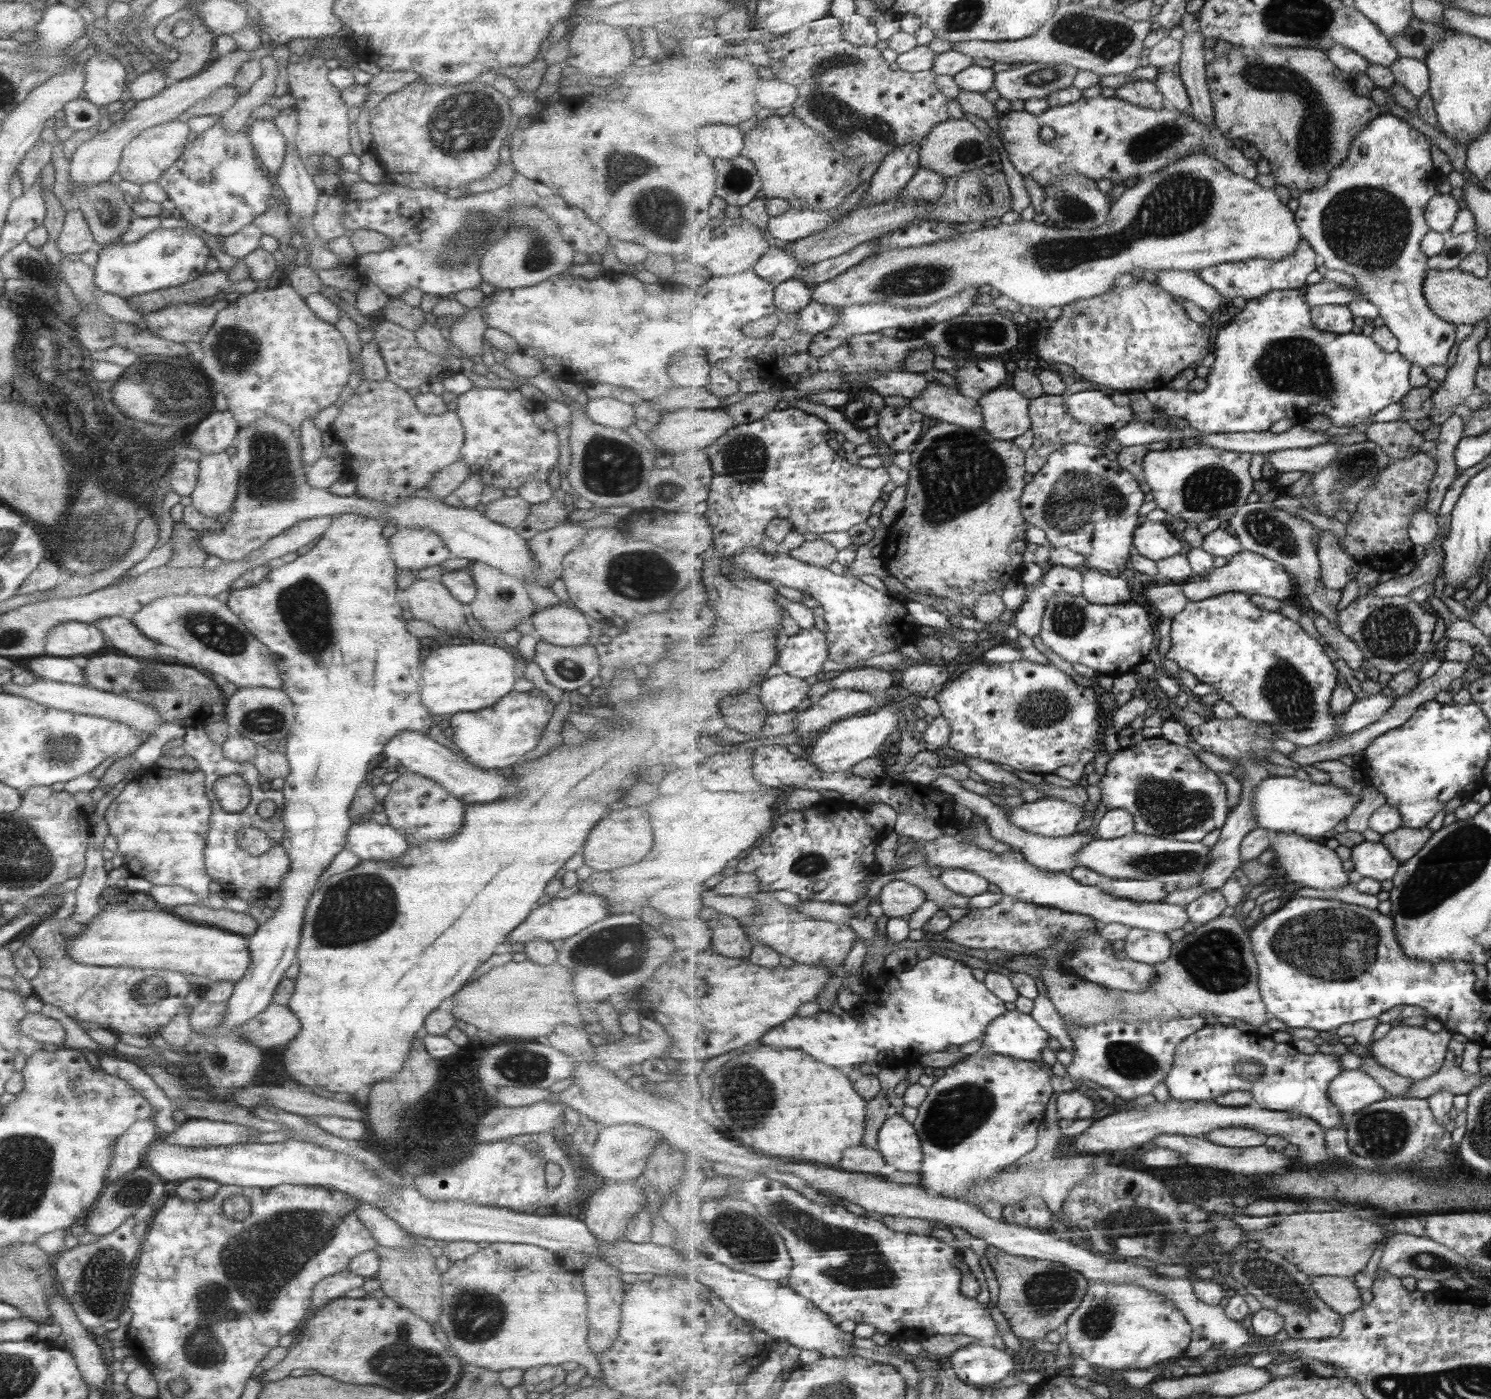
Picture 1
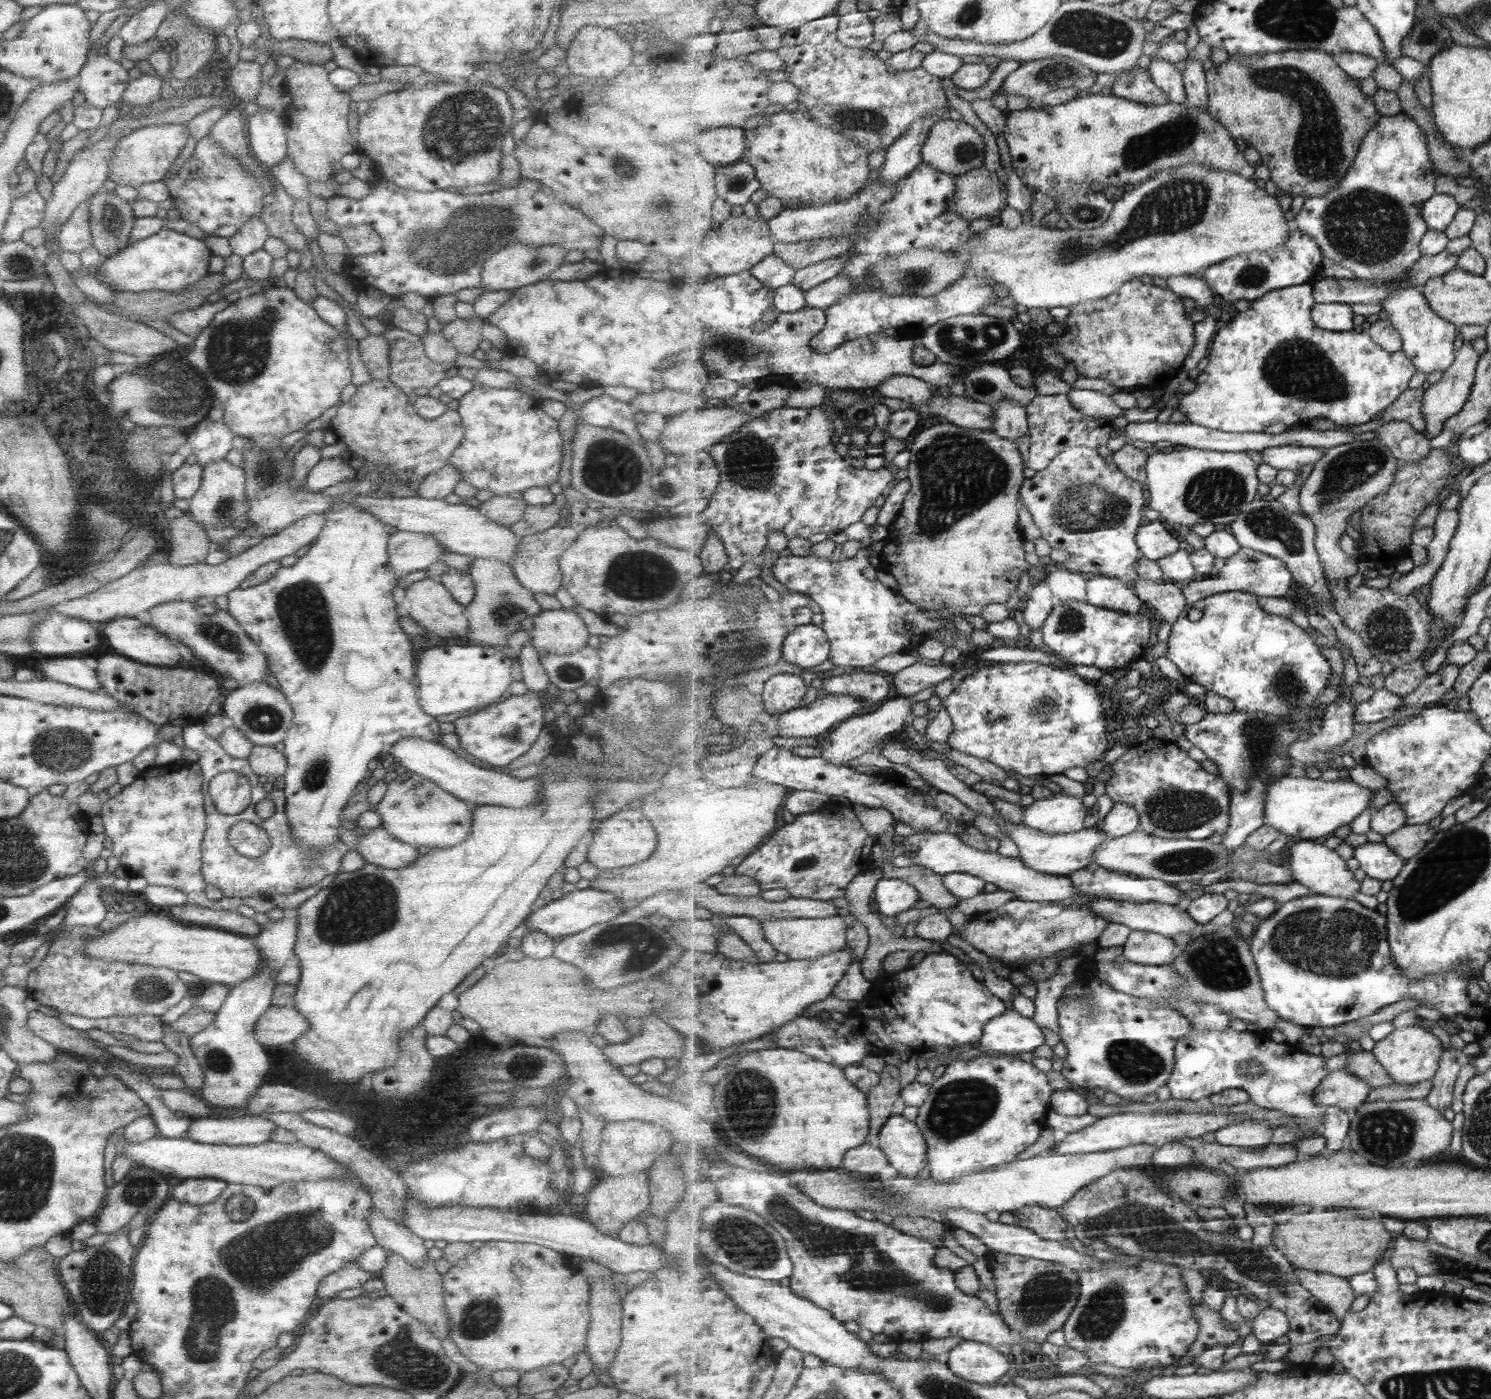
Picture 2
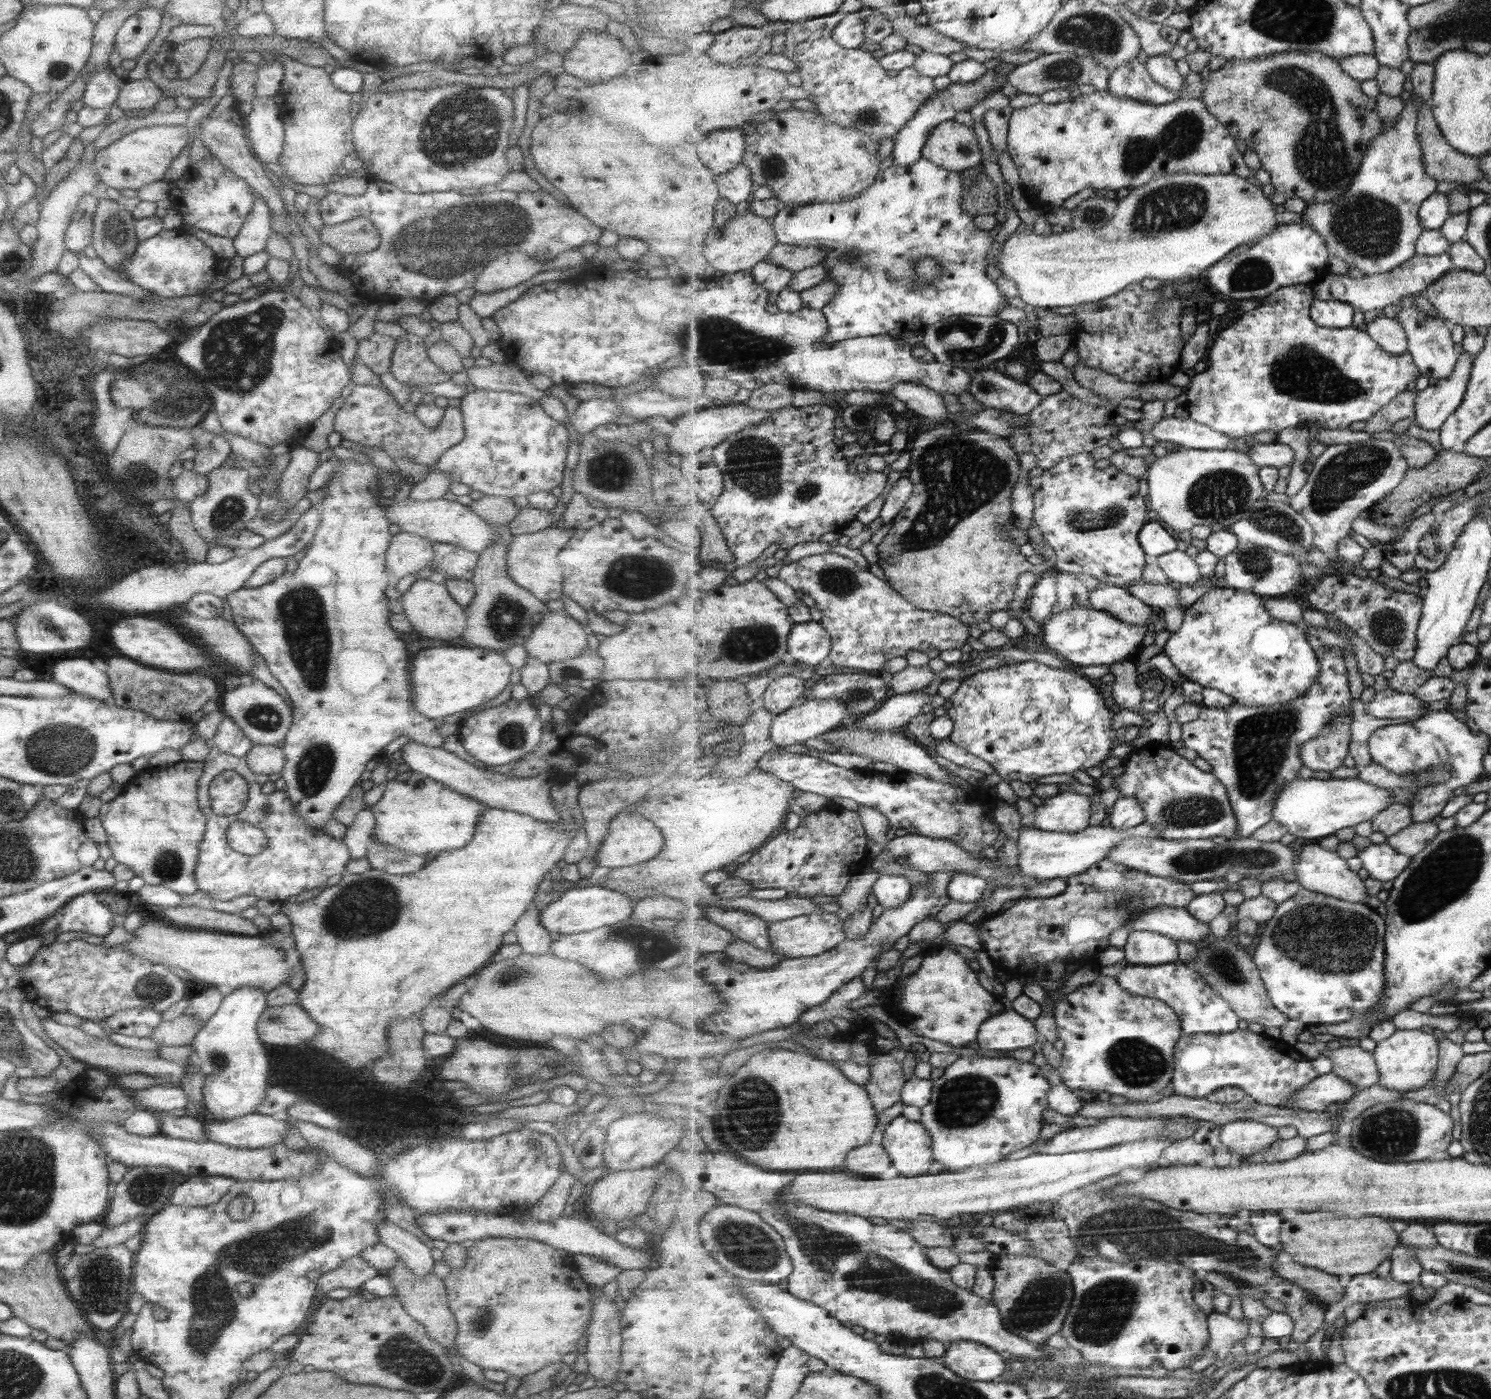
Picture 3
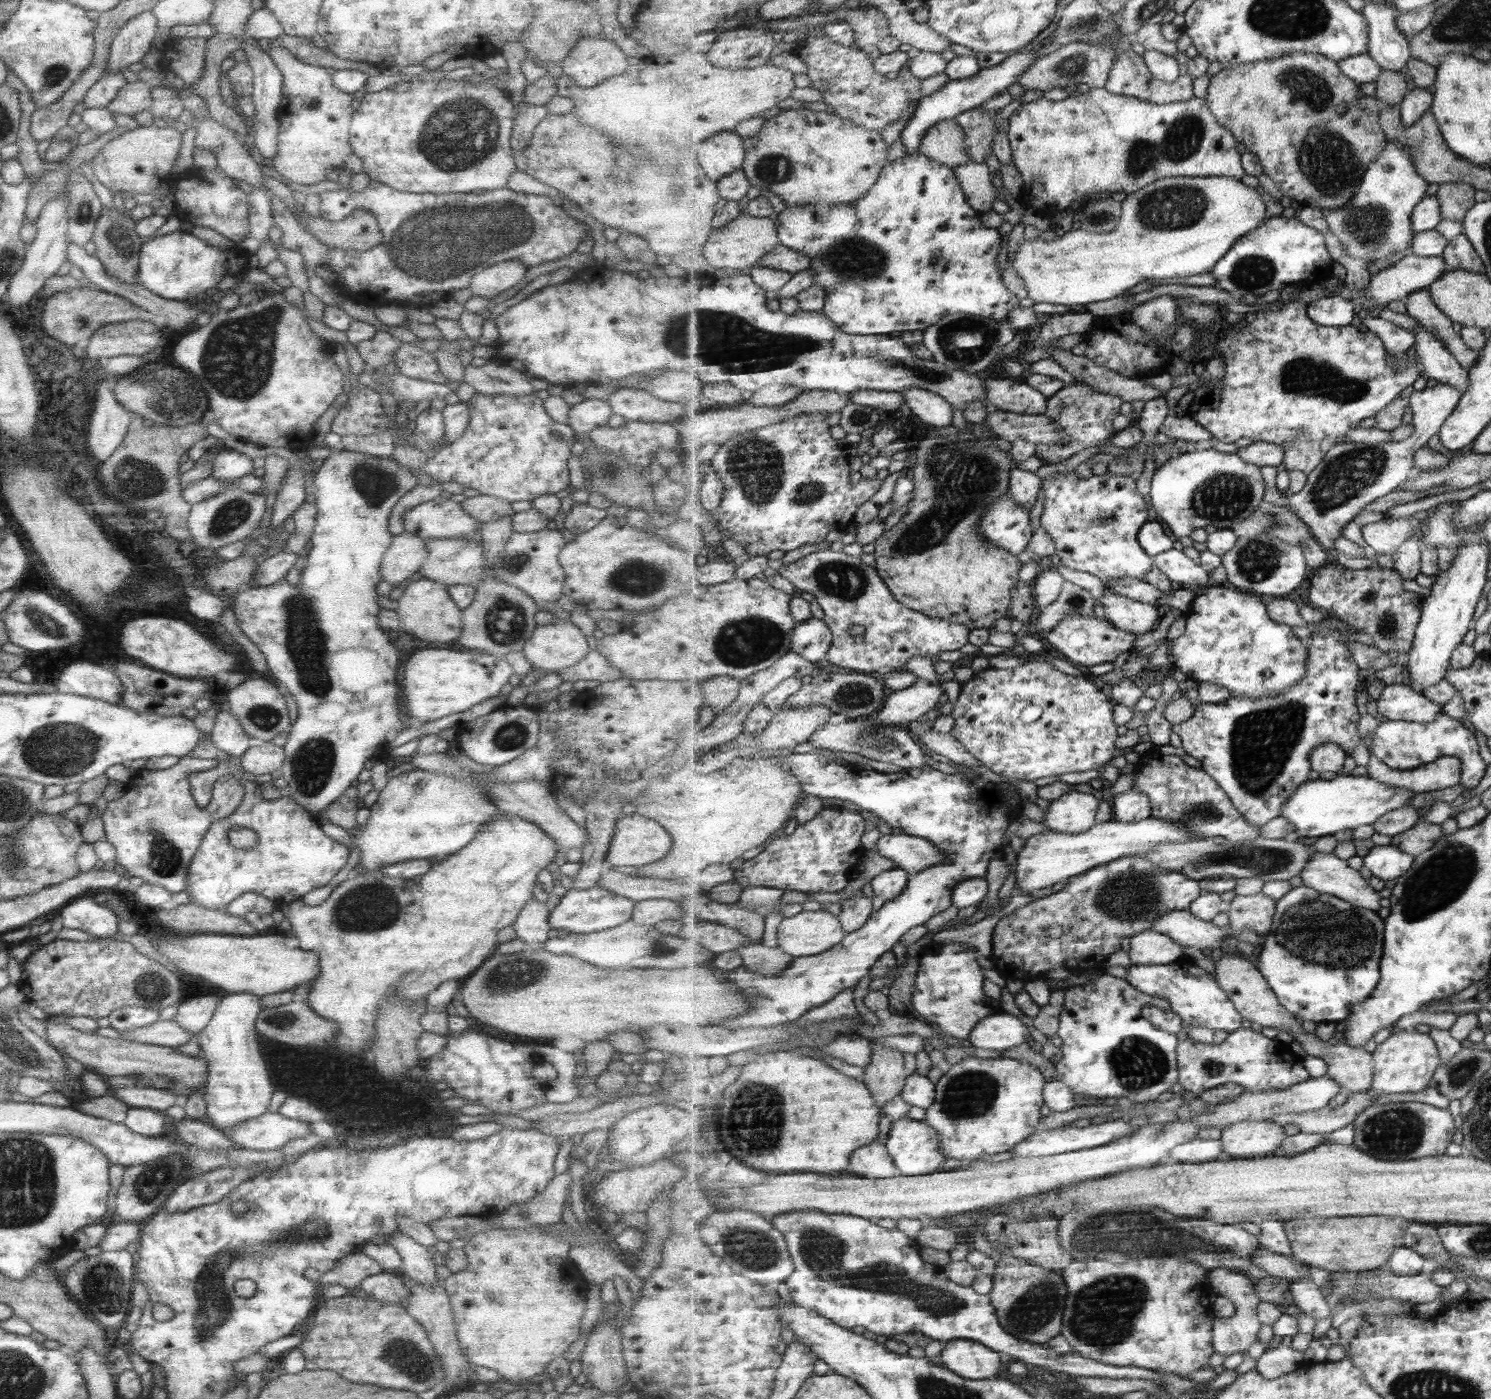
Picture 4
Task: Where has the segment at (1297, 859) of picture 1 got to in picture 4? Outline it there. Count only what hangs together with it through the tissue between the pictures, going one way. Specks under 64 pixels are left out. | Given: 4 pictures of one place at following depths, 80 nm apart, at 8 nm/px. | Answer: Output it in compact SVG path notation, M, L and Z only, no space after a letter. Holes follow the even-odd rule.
M1314 850L1311 861L1309 861L1300 877L1305 886L1314 888L1317 892L1340 897L1350 904L1360 908L1367 908L1375 913L1378 913L1381 907L1386 904L1386 901L1382 900L1381 894L1377 892L1369 880L1365 880L1355 868L1351 868L1347 864L1347 860L1341 860L1333 853L1323 854L1323 852Z

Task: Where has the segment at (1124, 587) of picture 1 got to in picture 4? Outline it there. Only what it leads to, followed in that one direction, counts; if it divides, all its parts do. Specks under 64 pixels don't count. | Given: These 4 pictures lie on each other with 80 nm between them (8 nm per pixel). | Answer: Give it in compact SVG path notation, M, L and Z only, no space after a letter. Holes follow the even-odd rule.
M1106 589L1100 602L1111 624L1135 635L1151 632L1155 628L1155 622L1159 620L1159 611L1162 609L1159 606L1119 596Z

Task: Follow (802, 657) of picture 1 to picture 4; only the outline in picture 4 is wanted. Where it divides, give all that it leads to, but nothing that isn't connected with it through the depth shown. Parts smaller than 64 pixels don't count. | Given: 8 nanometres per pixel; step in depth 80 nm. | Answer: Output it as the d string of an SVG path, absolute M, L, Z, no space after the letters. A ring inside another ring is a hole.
M813 617L799 623L793 632L792 650L801 653L811 662L827 658L833 643L833 632L824 619Z

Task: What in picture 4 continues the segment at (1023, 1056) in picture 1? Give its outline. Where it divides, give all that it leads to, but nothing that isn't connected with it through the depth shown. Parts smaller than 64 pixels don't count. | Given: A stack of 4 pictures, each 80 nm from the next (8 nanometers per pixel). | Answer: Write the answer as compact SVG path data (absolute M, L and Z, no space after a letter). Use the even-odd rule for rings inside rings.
M998 1012L997 1014L987 1016L987 1018L980 1020L973 1029L972 1034L969 1035L968 1042L970 1045L977 1048L1006 1052L1010 1048L1016 1047L1018 1044L1032 1042L1027 1039L1027 1036L1029 1036L1029 1030L1027 1030L1027 1026L1025 1026L1017 1016Z

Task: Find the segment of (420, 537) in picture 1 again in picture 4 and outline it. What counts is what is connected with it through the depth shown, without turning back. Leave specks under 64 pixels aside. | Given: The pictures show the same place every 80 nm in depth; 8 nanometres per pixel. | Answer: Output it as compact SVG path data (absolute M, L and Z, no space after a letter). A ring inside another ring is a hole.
M403 530L392 535L380 560L380 580L391 585L405 581L411 574L418 572L426 554L423 539L415 534Z

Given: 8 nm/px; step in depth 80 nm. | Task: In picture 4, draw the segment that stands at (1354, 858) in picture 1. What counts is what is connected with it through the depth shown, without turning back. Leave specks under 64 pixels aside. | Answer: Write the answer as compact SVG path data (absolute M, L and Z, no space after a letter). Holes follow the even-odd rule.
M1373 846L1363 856L1364 866L1381 880L1397 880L1413 869L1415 857L1392 846Z

